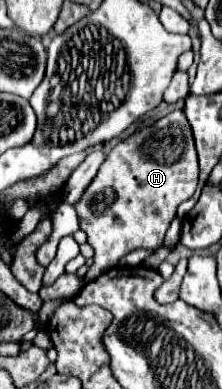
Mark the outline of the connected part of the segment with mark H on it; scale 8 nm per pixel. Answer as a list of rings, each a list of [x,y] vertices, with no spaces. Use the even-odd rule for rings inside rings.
[[[173,111],[161,117],[157,123],[133,133],[125,141],[121,141],[113,151],[107,155],[103,165],[99,167],[95,179],[89,183],[81,199],[73,205],[79,217],[79,229],[87,233],[87,243],[95,249],[93,265],[89,267],[85,281],[93,281],[111,267],[119,263],[121,257],[135,249],[157,249],[165,241],[165,233],[175,219],[179,203],[195,193],[199,179],[199,165],[197,165],[197,151],[191,135],[191,127],[181,111]]]

